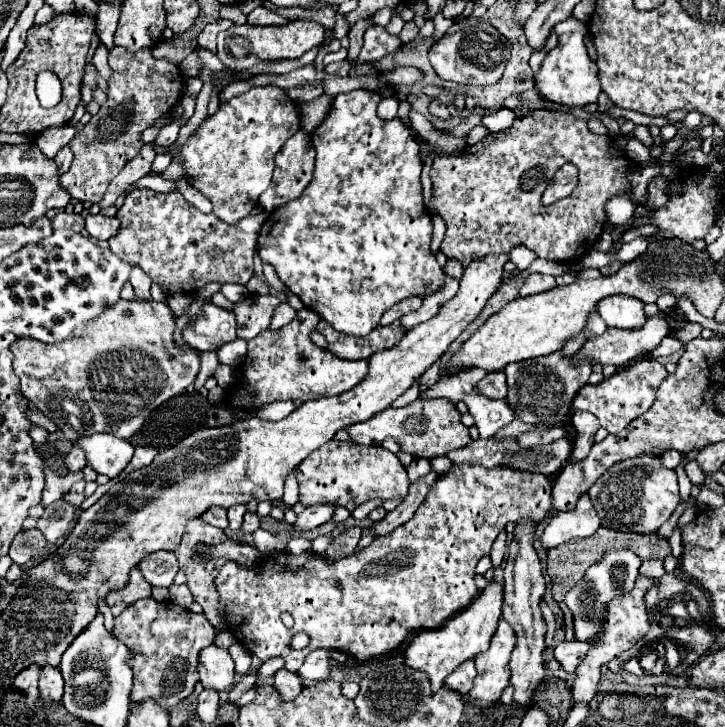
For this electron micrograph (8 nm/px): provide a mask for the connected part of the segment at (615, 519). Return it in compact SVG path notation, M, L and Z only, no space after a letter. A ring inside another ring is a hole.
M640 454L624 462L616 462L600 476L600 480L596 480L588 490L588 496L602 518L604 528L638 534L656 532L680 502L676 470L664 468L662 456L656 454Z

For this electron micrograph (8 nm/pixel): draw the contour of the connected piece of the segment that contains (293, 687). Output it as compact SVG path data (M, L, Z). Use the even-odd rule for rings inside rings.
M282 668L274 674L274 688L284 696L284 700L292 700L304 690L302 678L286 668Z

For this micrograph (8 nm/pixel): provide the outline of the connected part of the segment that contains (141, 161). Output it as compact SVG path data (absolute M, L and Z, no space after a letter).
M144 144L142 150L136 154L136 158L134 158L132 162L128 162L128 164L124 166L124 170L112 180L112 184L108 186L104 198L100 200L100 206L102 206L102 208L114 206L116 200L118 200L118 196L124 194L130 184L134 184L136 180L140 180L140 178L144 178L146 174L150 174L152 160L154 160L152 144Z

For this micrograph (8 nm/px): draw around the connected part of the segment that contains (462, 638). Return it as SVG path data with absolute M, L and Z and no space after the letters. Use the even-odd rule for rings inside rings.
M496 580L488 582L488 586L480 592L478 600L474 600L464 612L450 618L444 626L436 630L420 630L406 650L406 664L424 670L432 682L432 692L436 692L438 688L442 688L444 678L454 668L458 668L464 660L474 658L476 654L488 648L490 638L496 632L496 624L500 620L502 604L504 604L504 586L500 586L500 582Z

